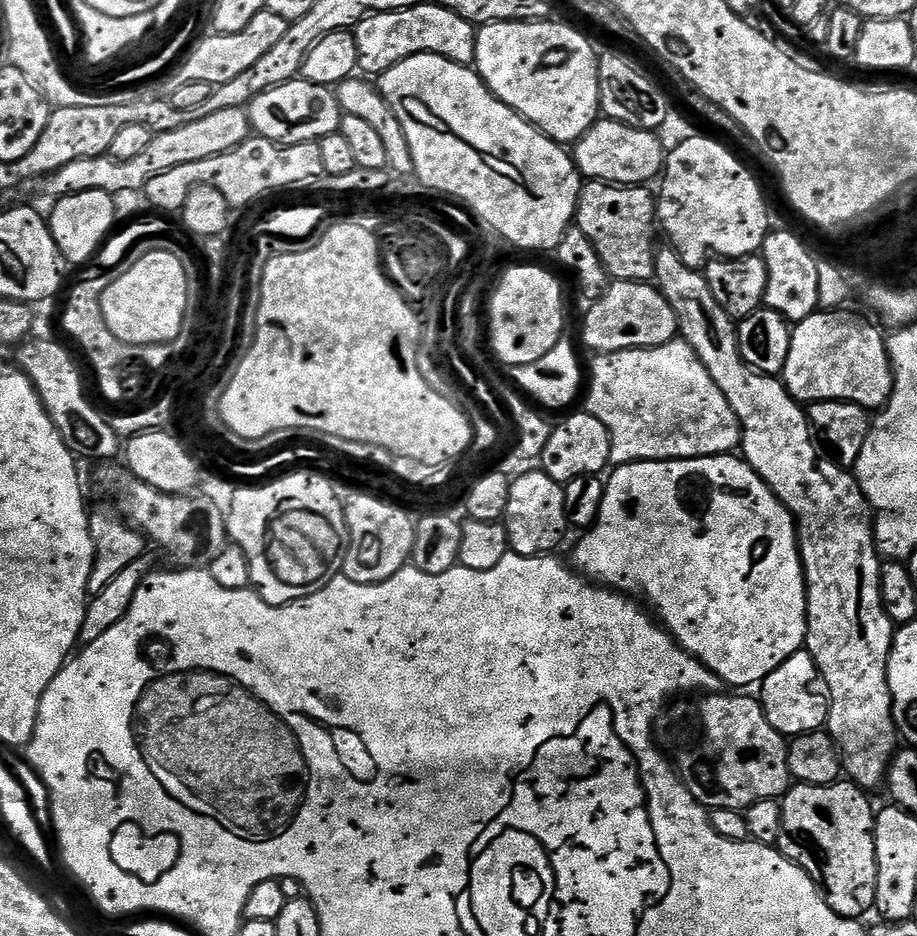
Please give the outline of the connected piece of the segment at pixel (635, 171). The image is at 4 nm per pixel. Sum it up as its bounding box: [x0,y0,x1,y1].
[574,118,666,186]

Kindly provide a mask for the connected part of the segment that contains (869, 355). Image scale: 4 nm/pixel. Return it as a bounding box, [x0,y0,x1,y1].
[782,310,892,410]

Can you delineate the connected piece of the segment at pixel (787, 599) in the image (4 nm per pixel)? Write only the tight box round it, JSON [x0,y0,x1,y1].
[571,454,808,690]

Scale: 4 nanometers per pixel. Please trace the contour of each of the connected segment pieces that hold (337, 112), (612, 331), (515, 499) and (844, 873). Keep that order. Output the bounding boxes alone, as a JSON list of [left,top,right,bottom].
[[247,78,345,144],[584,280,680,353],[504,470,569,556],[779,782,878,920]]

